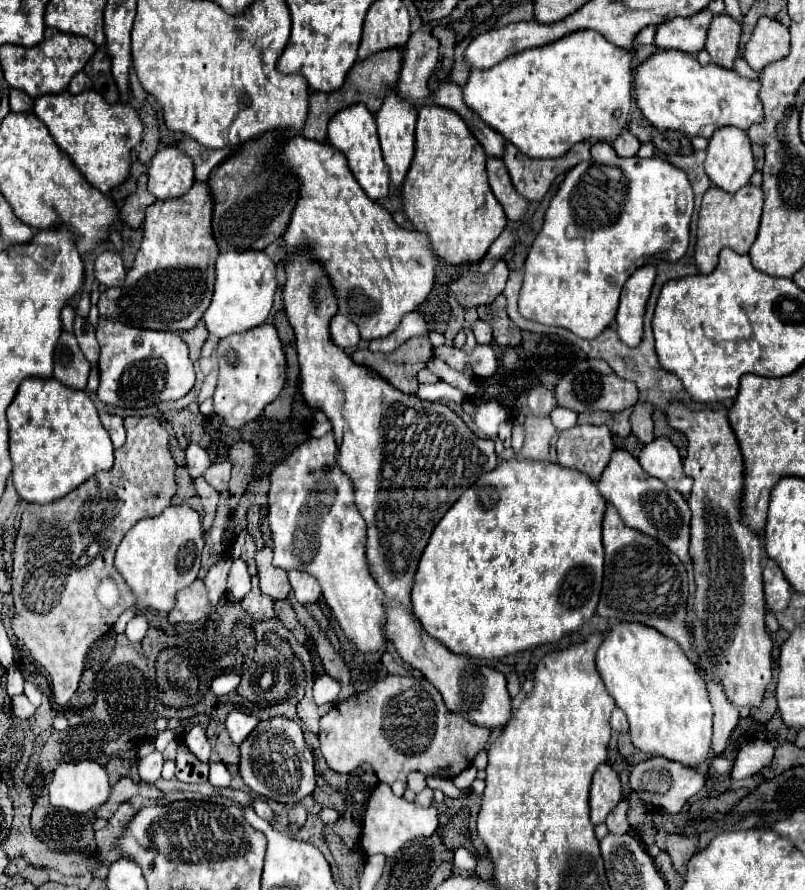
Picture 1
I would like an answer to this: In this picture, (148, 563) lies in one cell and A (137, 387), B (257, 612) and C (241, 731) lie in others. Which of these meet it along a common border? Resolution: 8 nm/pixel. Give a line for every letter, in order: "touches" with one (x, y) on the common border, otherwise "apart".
A: apart
B: apart
C: apart

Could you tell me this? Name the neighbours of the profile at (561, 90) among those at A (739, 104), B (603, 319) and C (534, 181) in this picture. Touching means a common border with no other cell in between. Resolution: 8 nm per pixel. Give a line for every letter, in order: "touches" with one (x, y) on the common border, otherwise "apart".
A: touches (633, 88)
B: touches (601, 140)
C: touches (548, 157)

